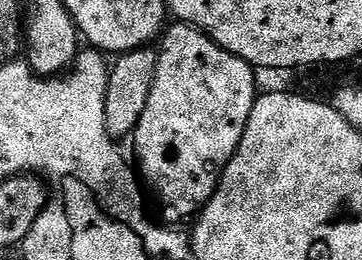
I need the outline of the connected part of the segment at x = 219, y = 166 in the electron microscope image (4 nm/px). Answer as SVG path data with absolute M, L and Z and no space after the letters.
M189 23L173 24L159 40L154 85L134 140L143 186L152 190L164 214L163 222L180 225L183 219L191 220L203 211L215 193L224 166L232 160L242 141L258 90L257 72L251 63L219 47L209 35Z

